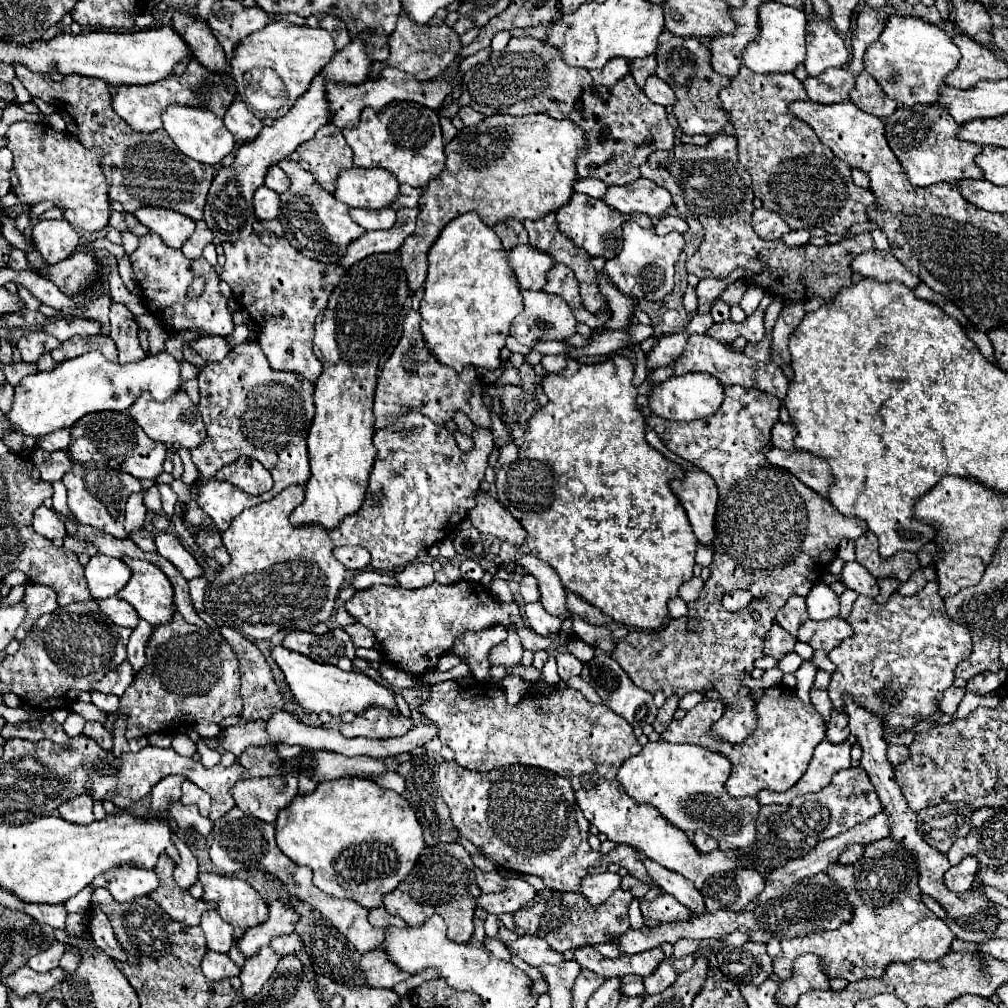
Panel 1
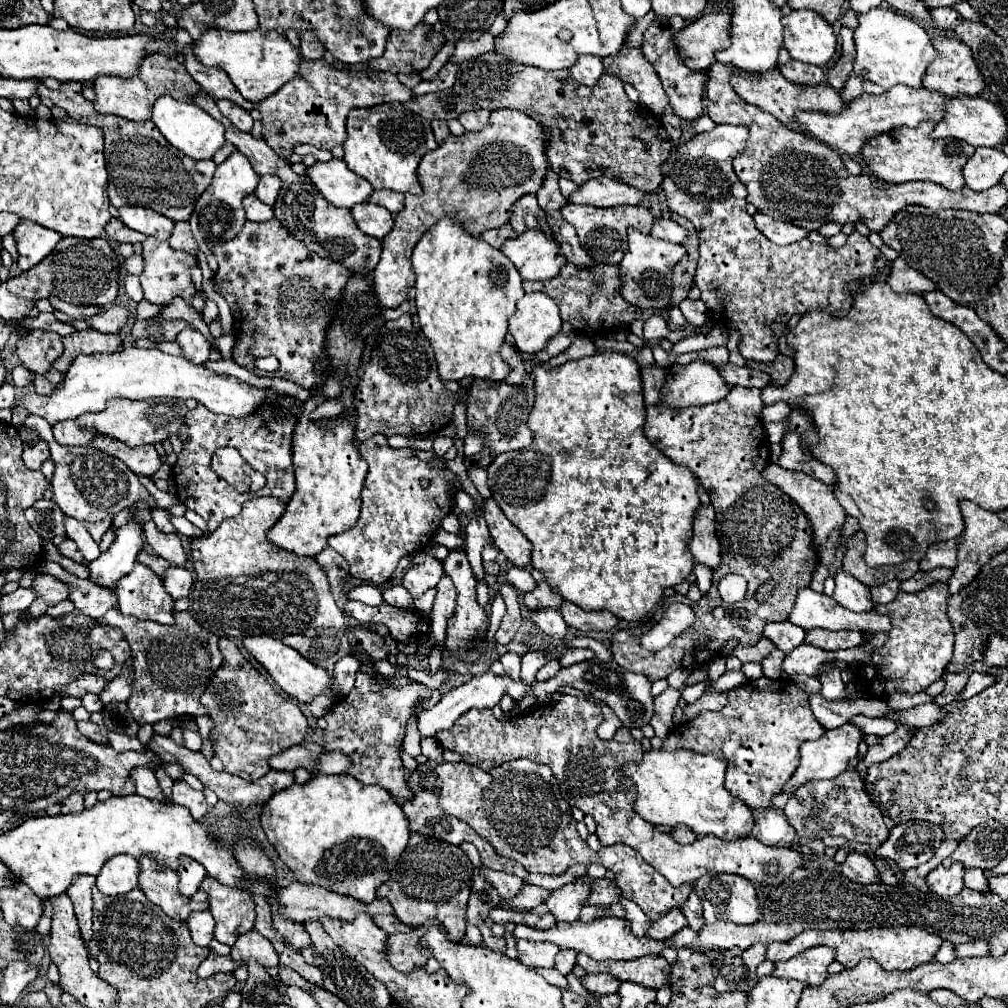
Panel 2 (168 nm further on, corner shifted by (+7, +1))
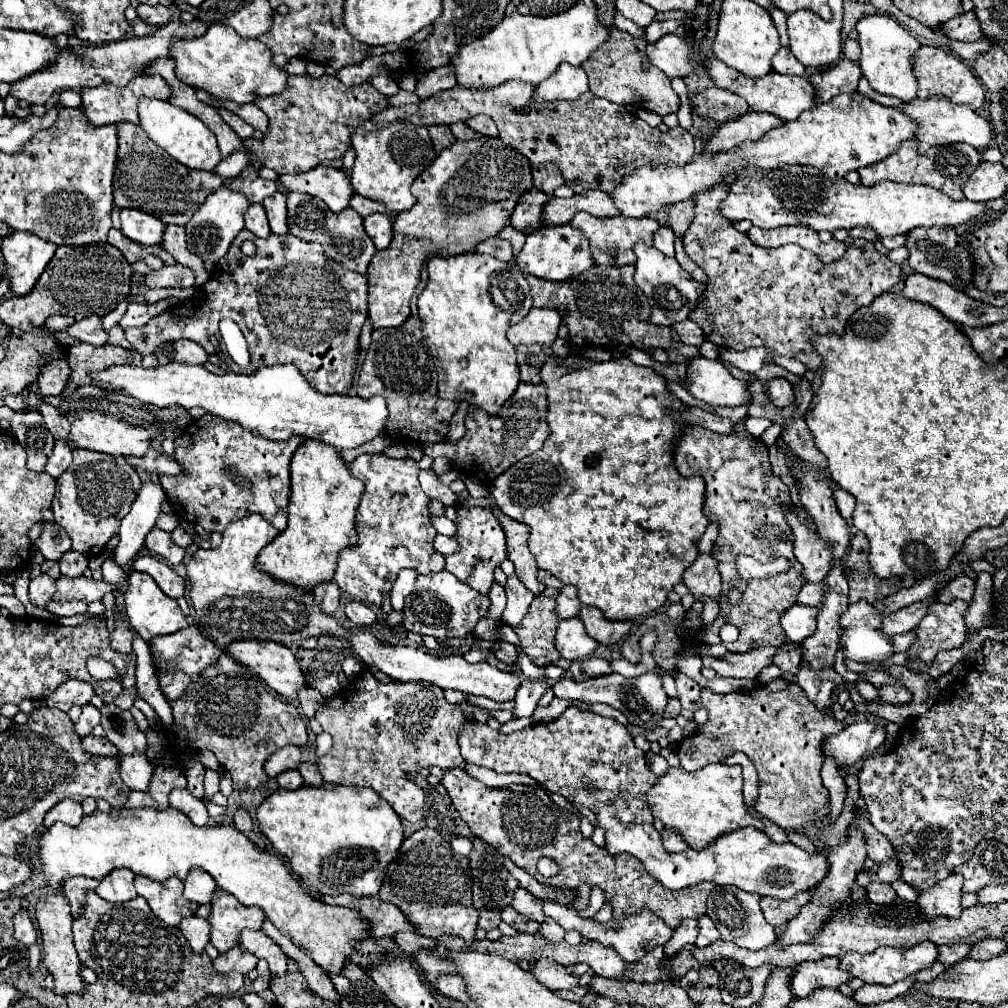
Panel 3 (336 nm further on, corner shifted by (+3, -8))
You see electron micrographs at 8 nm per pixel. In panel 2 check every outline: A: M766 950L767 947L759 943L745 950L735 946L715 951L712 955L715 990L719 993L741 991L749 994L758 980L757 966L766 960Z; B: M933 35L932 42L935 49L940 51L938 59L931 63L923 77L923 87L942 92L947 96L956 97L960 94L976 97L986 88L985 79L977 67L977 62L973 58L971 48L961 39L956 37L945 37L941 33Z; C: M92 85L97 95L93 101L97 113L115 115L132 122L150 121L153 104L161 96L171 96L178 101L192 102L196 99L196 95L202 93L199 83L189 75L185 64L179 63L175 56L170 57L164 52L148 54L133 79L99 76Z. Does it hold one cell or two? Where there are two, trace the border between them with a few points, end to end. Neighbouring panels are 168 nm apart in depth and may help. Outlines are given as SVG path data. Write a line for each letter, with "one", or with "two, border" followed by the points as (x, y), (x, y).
A: one
B: one
C: one

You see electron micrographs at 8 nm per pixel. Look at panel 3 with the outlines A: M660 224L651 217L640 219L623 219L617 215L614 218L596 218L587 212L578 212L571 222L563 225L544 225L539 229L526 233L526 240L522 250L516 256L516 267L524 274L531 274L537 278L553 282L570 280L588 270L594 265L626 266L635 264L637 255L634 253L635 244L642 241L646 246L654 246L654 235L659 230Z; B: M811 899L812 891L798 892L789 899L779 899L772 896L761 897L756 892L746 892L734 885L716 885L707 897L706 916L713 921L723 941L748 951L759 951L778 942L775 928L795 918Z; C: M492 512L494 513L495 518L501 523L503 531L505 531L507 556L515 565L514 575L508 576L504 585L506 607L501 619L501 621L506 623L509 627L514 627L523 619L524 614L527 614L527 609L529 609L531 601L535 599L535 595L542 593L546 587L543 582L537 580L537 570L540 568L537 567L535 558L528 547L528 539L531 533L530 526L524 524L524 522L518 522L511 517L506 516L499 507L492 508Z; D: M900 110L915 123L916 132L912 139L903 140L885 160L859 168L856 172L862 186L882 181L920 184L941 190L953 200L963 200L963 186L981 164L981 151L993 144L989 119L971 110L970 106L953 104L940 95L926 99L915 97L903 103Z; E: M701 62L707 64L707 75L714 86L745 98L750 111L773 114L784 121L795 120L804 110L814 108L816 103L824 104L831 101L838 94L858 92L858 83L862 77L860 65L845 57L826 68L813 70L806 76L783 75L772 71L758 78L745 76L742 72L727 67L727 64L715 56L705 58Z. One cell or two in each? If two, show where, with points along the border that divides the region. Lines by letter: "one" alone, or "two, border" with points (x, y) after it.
A: two, border (569, 223), (578, 228), (588, 238), (589, 249), (595, 264)
B: two, border (761, 897), (759, 906), (763, 916), (775, 927)
C: two, border (513, 575), (525, 585), (536, 593)
D: two, border (912, 139), (920, 154), (932, 146), (956, 141), (969, 143), (980, 151)
E: two, border (808, 74), (807, 79), (814, 90), (816, 102)

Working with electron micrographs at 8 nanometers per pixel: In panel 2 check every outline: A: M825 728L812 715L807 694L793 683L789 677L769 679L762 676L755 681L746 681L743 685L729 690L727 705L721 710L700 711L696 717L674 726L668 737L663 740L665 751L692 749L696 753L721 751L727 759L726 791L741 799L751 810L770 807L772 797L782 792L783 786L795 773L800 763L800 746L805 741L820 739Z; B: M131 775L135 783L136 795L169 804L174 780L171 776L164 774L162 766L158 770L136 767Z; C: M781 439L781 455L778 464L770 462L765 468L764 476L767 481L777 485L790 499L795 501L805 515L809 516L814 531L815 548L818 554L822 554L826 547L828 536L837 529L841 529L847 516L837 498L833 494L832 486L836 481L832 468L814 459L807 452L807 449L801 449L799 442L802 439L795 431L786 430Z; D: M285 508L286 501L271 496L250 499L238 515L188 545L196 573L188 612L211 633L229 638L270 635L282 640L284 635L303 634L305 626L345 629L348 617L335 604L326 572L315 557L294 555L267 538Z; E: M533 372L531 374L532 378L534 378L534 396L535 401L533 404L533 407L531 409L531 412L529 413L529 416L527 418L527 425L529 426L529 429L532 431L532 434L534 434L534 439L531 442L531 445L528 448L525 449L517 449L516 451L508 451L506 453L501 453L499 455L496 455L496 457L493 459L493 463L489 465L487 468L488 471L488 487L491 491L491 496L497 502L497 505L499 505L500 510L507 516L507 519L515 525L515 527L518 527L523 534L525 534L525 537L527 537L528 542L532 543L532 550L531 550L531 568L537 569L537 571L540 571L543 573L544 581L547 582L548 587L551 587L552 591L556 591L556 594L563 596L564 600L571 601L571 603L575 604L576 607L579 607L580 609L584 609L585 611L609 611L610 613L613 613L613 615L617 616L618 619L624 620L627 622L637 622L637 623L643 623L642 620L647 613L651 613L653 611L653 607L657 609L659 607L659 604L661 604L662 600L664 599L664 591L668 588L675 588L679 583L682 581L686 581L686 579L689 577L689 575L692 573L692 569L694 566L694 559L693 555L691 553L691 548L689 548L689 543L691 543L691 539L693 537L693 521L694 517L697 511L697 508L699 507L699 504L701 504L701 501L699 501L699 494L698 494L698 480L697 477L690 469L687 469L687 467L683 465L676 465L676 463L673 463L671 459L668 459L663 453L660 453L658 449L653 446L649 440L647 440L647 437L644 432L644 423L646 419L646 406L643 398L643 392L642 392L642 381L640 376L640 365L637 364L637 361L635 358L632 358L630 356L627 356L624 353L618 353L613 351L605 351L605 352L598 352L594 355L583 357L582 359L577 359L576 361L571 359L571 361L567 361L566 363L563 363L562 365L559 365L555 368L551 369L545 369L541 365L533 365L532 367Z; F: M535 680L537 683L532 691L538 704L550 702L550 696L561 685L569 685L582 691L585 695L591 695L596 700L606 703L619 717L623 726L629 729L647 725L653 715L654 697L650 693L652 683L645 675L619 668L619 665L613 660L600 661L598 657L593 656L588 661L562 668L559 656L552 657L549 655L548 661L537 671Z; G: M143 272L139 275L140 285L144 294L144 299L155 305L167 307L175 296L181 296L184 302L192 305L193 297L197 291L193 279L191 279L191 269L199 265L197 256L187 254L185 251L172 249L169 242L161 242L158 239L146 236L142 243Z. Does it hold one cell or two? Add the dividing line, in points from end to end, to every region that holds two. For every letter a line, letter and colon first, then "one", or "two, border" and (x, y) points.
A: one
B: two, border (154, 770), (162, 793), (168, 799)
C: two, border (777, 464), (787, 469), (801, 470), (831, 486)
D: one
E: one
F: two, border (562, 668), (553, 677), (537, 682)
G: one

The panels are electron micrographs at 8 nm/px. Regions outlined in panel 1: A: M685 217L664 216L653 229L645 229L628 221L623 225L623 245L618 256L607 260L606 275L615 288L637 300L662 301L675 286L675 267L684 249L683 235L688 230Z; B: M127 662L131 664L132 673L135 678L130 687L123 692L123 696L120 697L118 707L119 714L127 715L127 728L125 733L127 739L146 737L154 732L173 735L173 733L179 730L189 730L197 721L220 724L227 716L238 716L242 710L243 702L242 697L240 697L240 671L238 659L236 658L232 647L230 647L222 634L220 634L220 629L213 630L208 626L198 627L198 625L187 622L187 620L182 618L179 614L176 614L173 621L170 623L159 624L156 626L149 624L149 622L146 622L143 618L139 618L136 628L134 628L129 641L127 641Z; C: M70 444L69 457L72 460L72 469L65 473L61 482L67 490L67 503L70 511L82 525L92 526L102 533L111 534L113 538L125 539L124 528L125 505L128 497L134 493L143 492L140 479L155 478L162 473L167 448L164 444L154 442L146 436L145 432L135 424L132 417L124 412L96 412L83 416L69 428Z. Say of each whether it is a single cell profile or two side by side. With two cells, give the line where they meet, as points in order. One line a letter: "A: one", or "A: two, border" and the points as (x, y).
A: two, border (652, 229), (659, 234), (672, 231), (678, 231), (683, 234)
B: two, border (154, 626), (144, 646), (145, 663), (135, 677)
C: two, border (72, 460), (81, 463), (102, 462), (139, 479)

